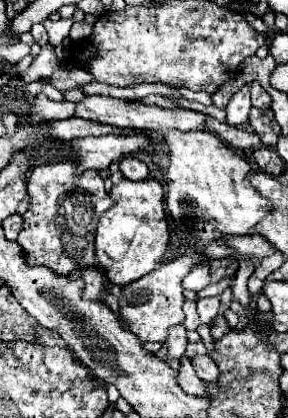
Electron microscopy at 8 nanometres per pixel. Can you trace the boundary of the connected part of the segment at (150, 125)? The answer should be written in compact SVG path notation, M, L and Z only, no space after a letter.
M88 95L82 101L76 103L74 117L106 123L106 125L118 125L118 127L132 127L132 129L144 129L144 131L154 131L154 133L166 133L170 129L178 131L194 131L194 129L206 129L204 121L206 115L190 111L190 109L178 109L178 111L168 111L158 105L144 105L140 101L126 101L126 99L114 99L106 95Z

